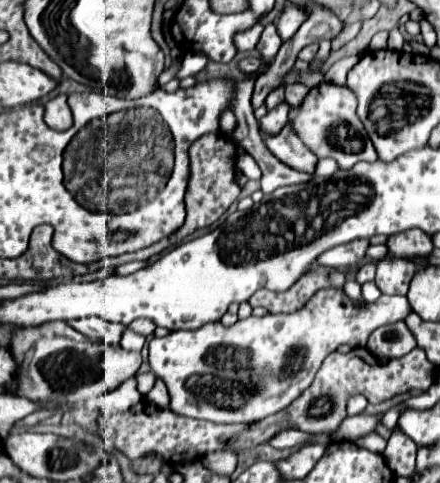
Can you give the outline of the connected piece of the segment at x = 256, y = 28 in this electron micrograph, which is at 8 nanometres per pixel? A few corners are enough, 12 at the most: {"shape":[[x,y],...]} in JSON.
{"shape":[[255,23],[247,31],[235,33],[239,51],[253,51],[263,25]]}

